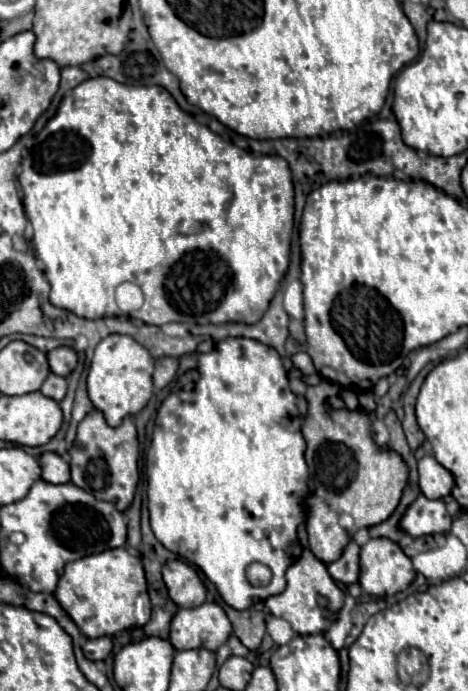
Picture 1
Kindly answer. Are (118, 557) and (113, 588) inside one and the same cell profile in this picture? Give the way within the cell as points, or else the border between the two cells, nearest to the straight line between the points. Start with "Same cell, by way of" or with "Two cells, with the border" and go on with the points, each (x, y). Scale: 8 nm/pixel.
Same cell, by way of (117, 571)

